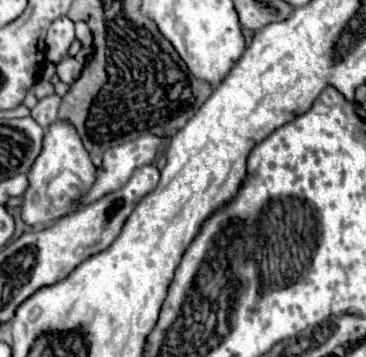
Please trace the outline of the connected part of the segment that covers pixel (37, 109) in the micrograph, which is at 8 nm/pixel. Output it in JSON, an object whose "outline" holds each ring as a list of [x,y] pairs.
{"outline":[[[52,94],[52,96],[42,98],[42,100],[32,108],[32,116],[38,120],[38,124],[42,124],[44,130],[58,120],[60,102],[62,102],[62,98],[60,98],[58,94]]]}

